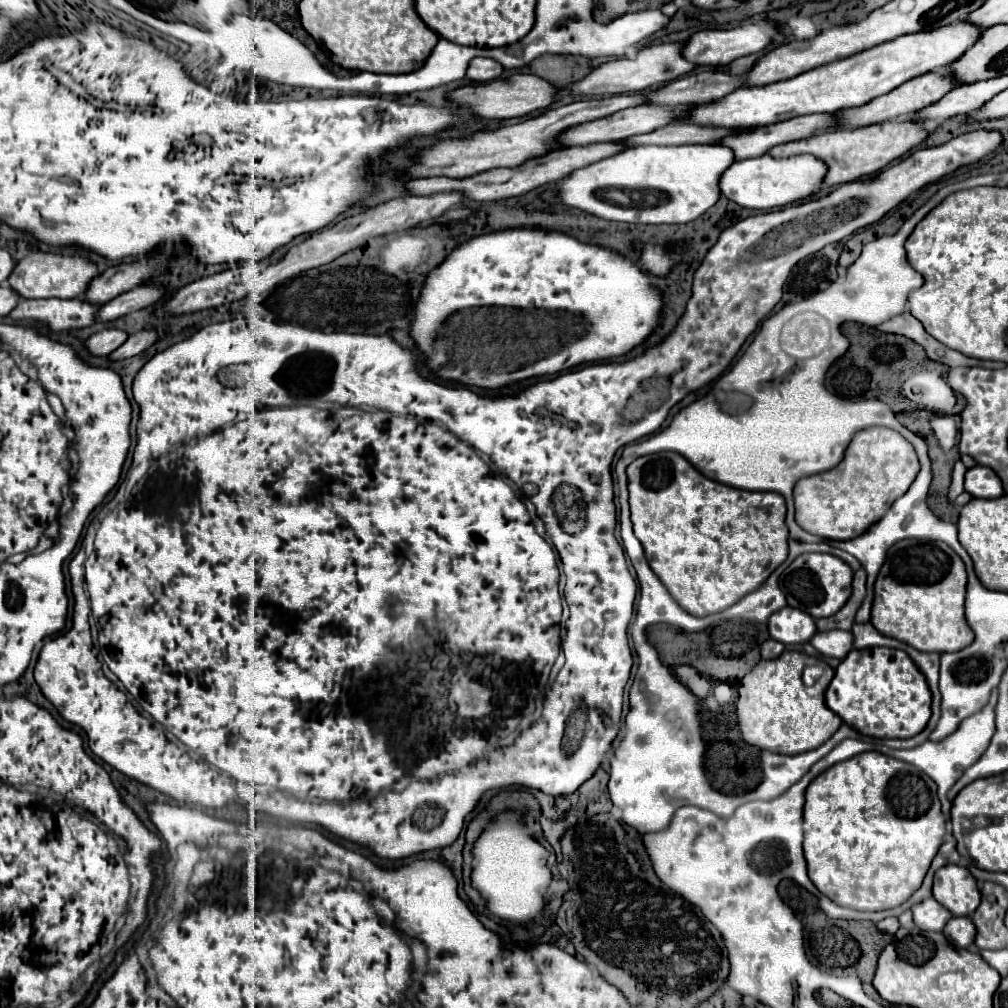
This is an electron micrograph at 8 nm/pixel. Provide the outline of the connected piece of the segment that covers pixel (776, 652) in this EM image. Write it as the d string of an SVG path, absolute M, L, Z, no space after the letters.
M769 638L762 644L762 658L778 658L782 652L784 652L784 646L780 642L774 642Z

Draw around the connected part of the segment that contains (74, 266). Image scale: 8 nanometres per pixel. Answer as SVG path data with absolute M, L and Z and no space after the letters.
M34 252L22 258L8 278L8 284L20 292L22 298L80 298L94 276L98 266L86 254L64 254L64 252Z

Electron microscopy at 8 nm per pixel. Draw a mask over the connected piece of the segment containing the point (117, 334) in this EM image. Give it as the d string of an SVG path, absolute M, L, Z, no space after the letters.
M108 328L102 332L96 332L88 338L86 346L92 354L96 356L108 356L112 354L116 348L120 348L120 344L126 340L126 332L116 330L116 328Z

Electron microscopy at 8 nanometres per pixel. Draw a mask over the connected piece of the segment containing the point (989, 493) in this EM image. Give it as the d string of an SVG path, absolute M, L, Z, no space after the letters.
M976 464L966 472L966 492L974 498L998 498L1004 494L1000 476L986 466Z

